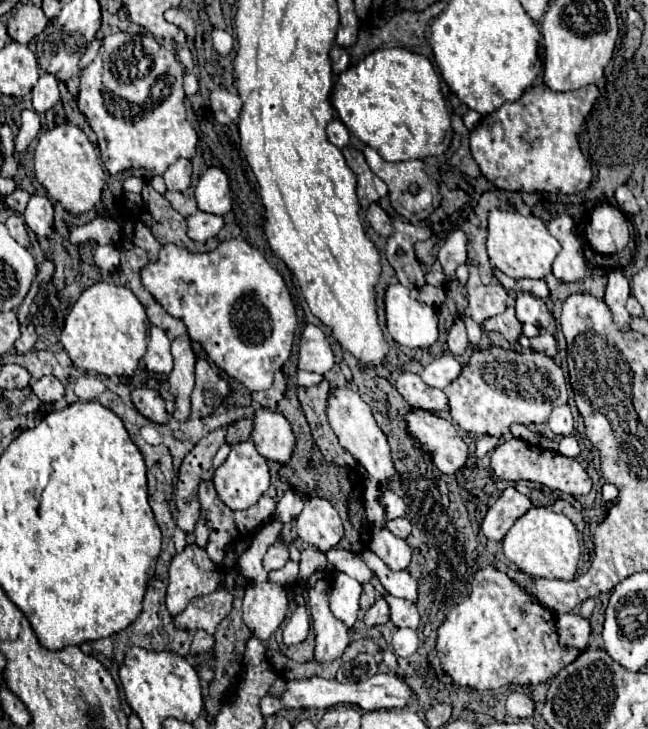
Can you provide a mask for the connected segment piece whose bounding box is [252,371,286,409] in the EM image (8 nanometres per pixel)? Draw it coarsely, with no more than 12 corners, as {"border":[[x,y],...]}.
{"border":[[276,371],[274,385],[266,393],[252,393],[262,407],[274,409],[284,397],[286,379]]}

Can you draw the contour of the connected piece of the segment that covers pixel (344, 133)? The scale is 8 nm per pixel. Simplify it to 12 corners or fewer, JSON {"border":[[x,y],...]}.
{"border":[[332,119],[326,127],[328,139],[344,147],[350,139],[346,125]]}

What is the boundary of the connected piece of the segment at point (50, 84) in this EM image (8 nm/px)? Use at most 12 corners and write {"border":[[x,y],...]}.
{"border":[[42,73],[32,89],[38,113],[52,109],[60,101],[58,81]]}

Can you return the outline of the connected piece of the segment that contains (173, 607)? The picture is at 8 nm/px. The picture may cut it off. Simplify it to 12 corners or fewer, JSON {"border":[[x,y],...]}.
{"border":[[198,545],[174,555],[166,607],[172,617],[220,587],[220,569]]}

